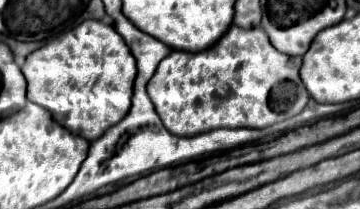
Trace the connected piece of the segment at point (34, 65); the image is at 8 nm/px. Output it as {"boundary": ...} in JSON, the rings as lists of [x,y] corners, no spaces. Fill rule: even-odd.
{"boundary":[[[85,20],[77,28],[59,32],[59,36],[57,34],[51,36],[43,46],[26,57],[21,70],[27,80],[29,102],[43,106],[45,110],[51,112],[55,122],[59,122],[71,134],[83,136],[89,142],[101,138],[107,128],[121,122],[121,118],[129,112],[133,102],[133,84],[137,76],[135,58],[129,52],[123,38],[117,34],[117,30],[99,20]]]}

